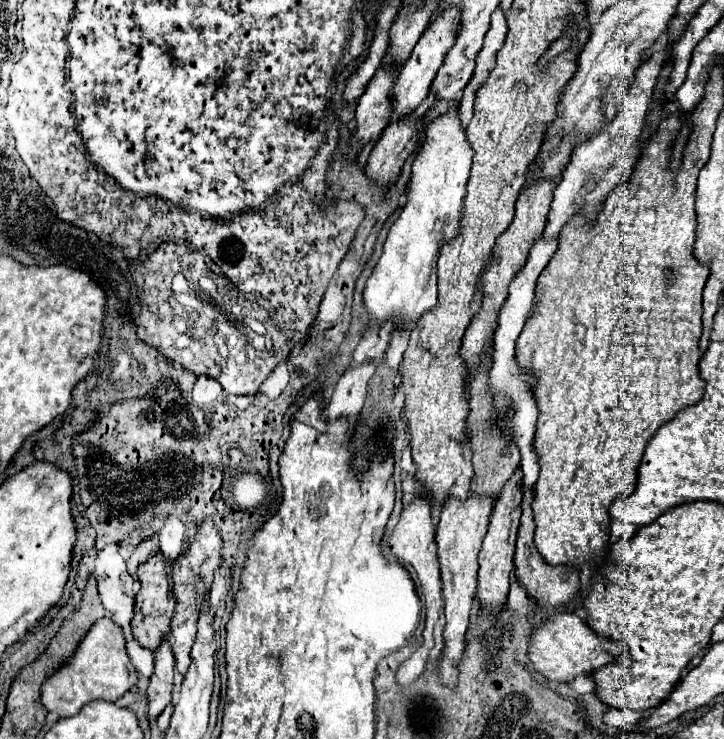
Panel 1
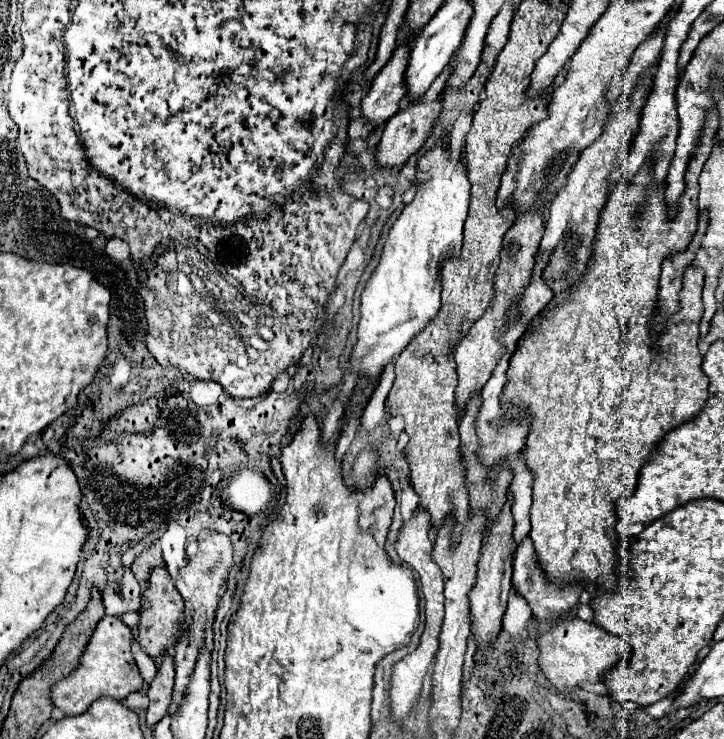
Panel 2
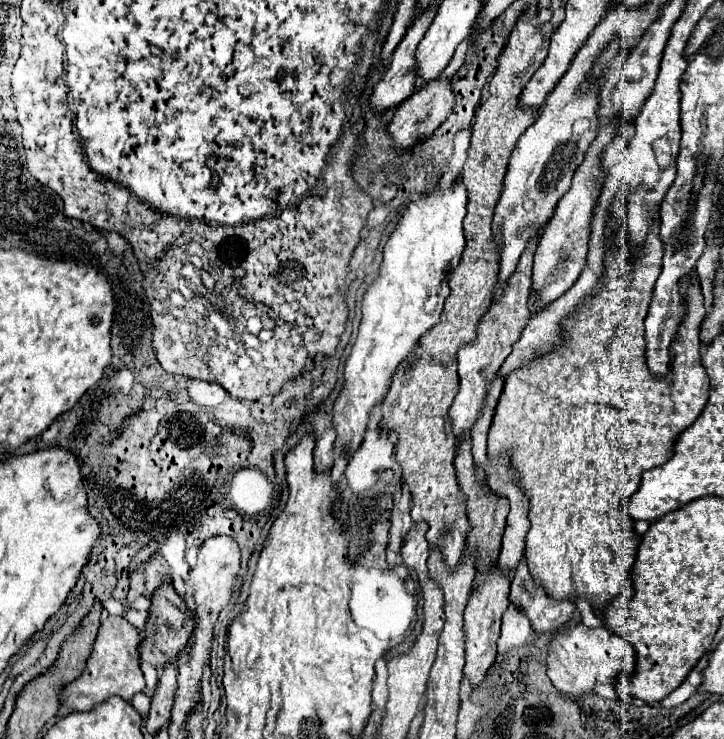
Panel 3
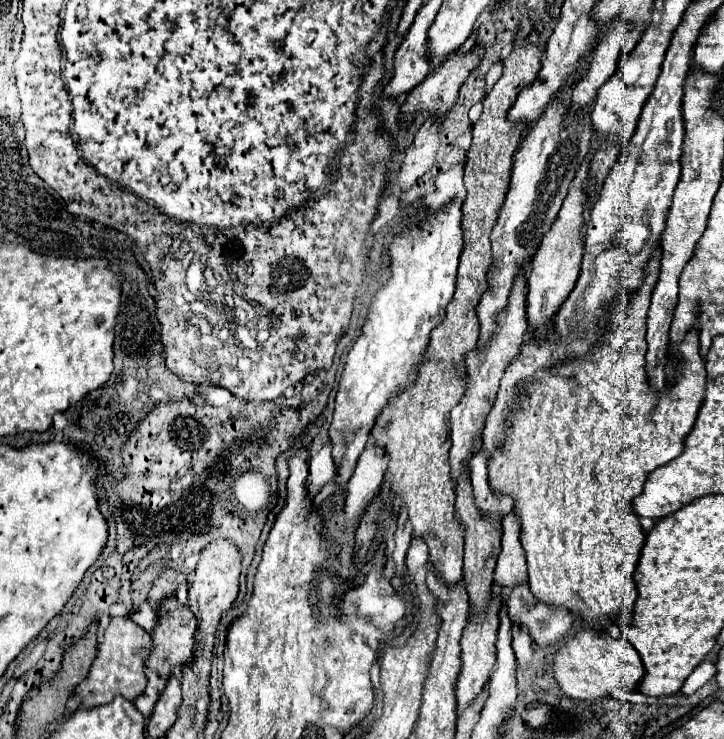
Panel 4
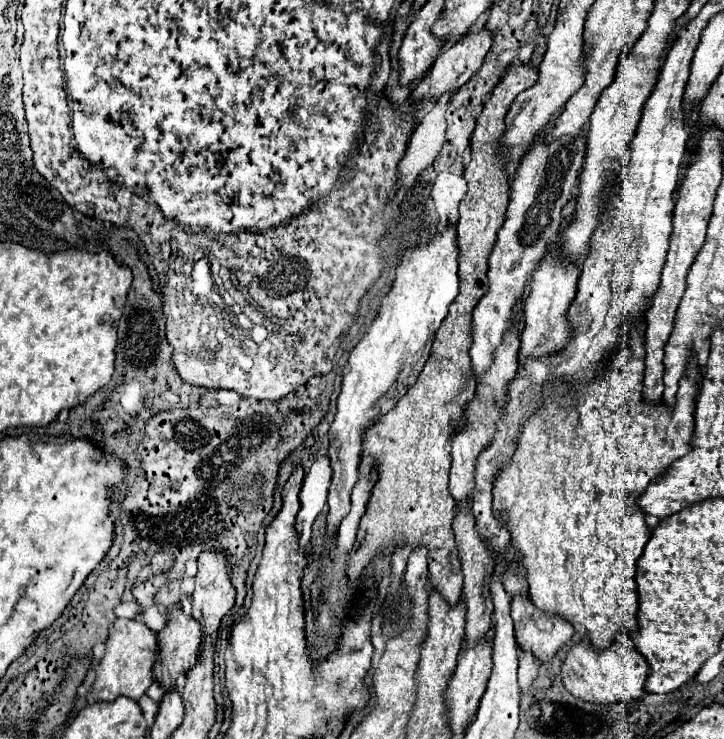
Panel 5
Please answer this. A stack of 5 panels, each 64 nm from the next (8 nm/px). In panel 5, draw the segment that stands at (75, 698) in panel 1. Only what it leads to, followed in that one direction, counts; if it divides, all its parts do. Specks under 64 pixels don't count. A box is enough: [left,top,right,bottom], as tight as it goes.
[90,618,158,702]

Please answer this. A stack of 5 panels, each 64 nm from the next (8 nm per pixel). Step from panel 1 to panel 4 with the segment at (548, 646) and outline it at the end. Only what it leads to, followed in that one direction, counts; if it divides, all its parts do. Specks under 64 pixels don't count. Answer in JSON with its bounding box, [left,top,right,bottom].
[554,628,644,700]

